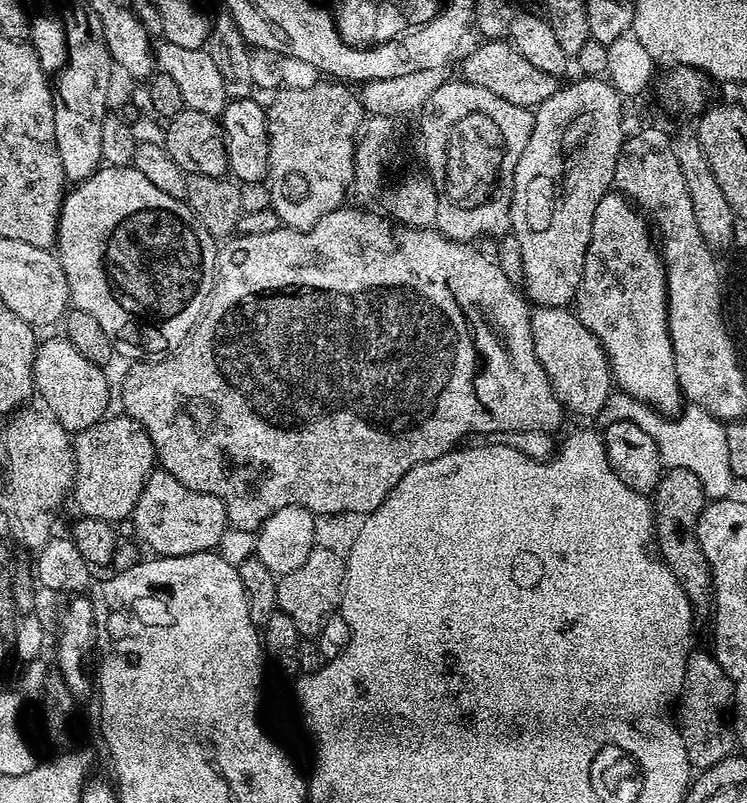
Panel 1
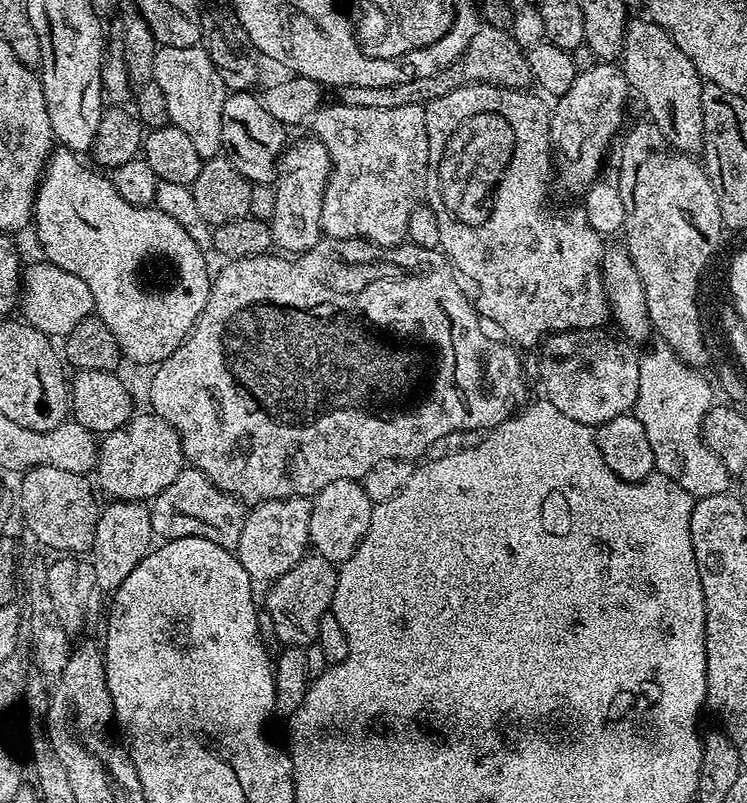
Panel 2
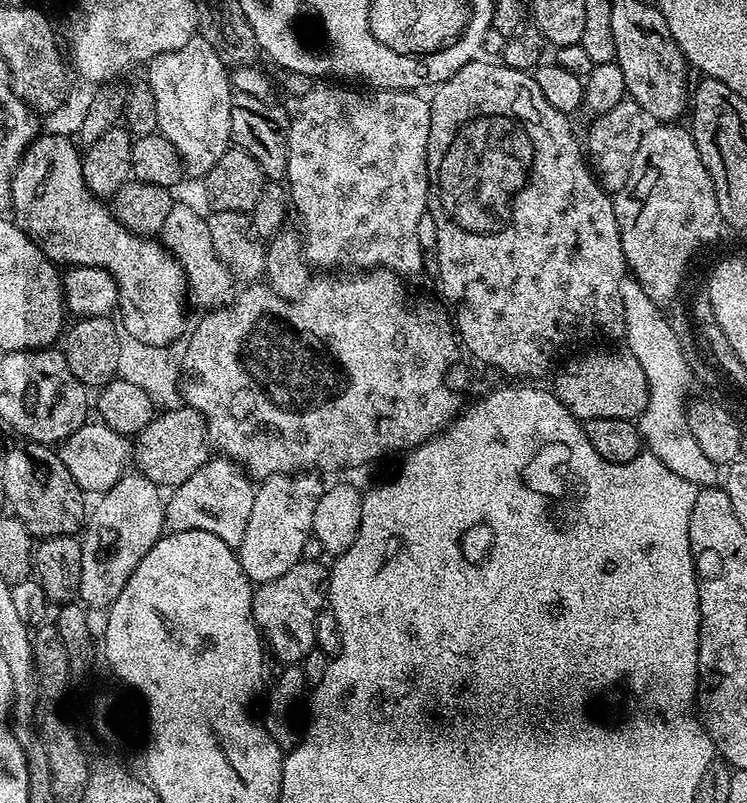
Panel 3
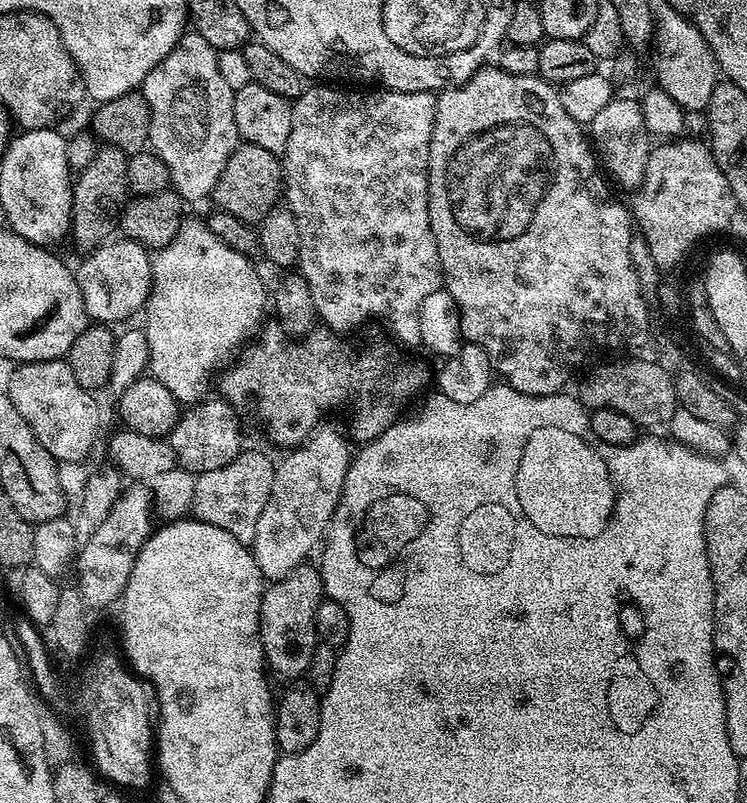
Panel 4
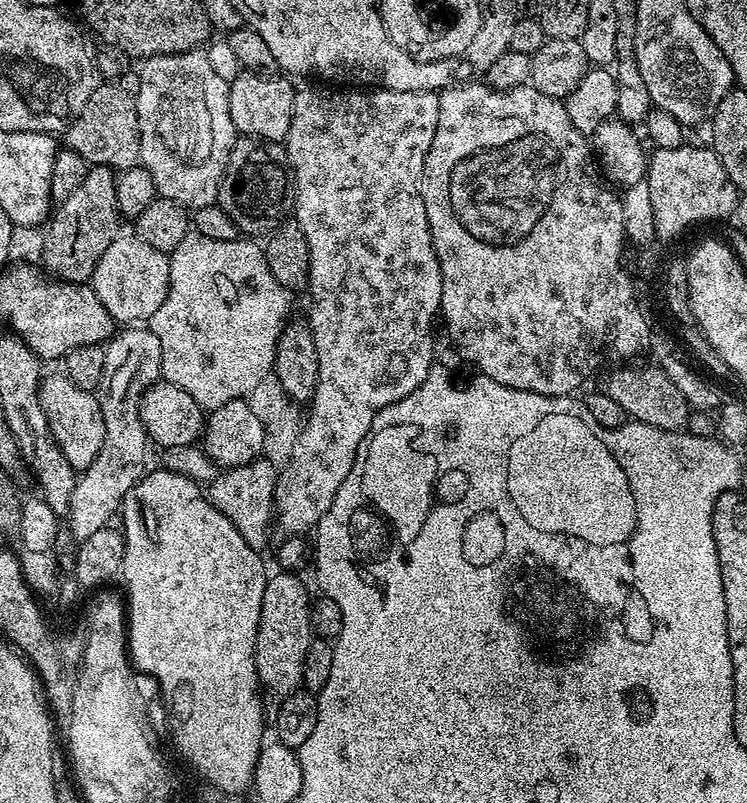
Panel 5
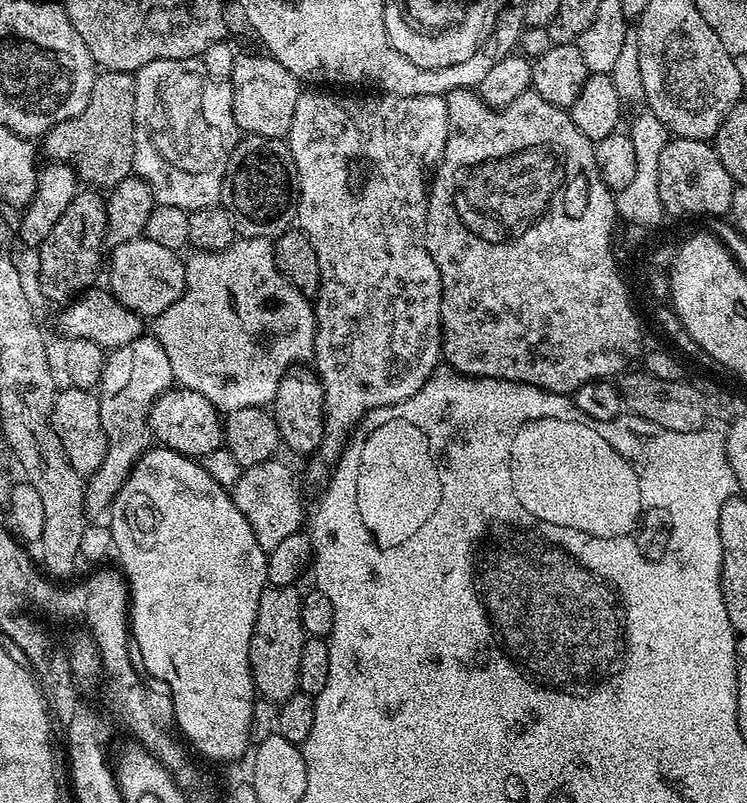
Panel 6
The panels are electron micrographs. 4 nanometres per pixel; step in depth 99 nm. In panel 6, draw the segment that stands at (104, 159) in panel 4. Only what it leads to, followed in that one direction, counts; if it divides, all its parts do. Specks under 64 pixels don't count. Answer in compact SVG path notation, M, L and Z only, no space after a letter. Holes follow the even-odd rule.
M83 189L66 208L54 229L37 247L40 286L43 294L54 302L65 303L97 283L100 270L100 248L107 233L107 201L96 190Z

